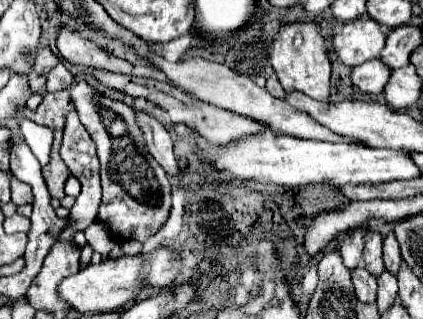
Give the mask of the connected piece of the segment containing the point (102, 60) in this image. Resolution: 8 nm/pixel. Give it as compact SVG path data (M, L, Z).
M62 29L56 45L58 45L60 55L66 61L74 63L78 69L94 67L94 69L104 69L104 71L122 73L122 75L130 75L134 69L132 63L106 53L104 49L100 49L98 45L84 39L78 31L72 31L72 29Z

